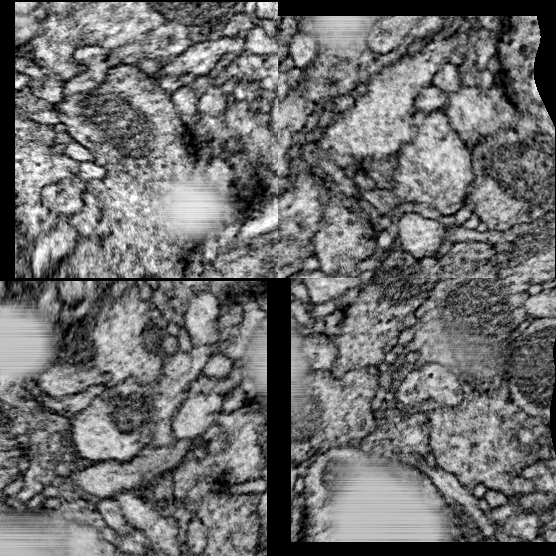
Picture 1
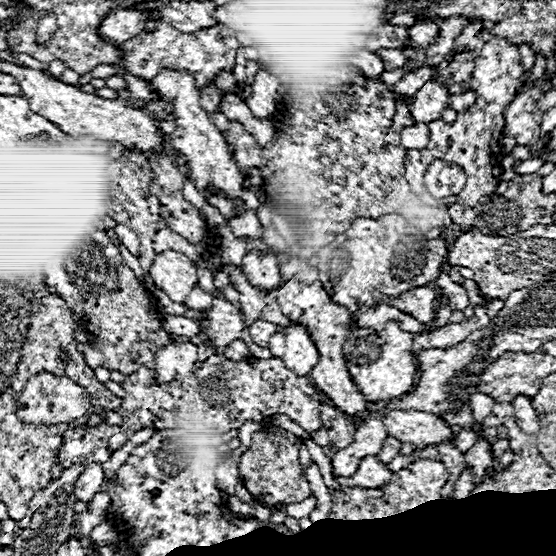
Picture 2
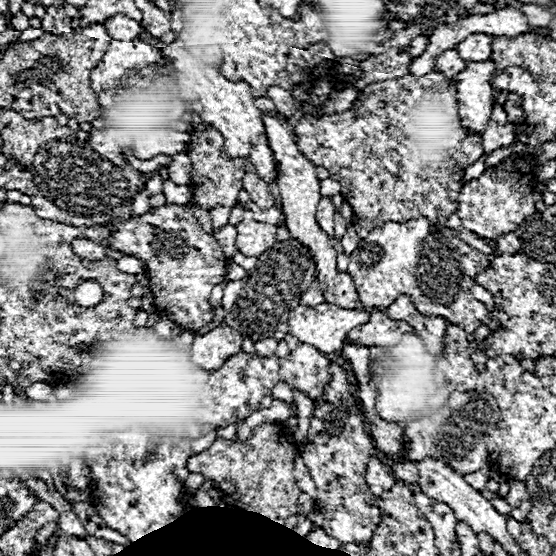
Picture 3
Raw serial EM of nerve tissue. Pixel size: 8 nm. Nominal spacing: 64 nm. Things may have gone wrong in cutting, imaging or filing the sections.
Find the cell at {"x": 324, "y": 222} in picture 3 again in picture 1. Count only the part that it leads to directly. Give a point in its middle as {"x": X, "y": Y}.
{"x": 201, "y": 320}

